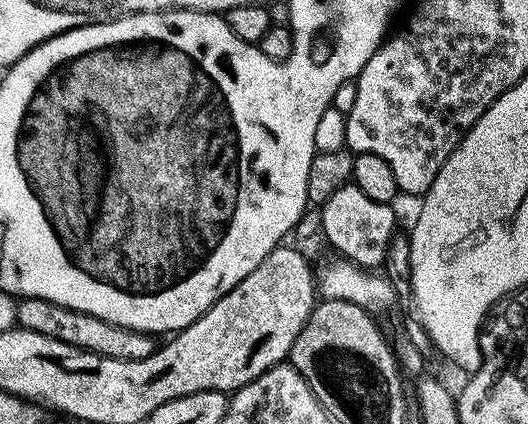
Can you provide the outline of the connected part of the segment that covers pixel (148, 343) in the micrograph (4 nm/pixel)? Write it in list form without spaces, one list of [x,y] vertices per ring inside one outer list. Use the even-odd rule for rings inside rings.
[[[35,296],[17,301],[17,323],[28,331],[47,335],[48,338],[57,338],[59,342],[68,342],[71,350],[95,352],[104,358],[140,362],[140,358],[148,358],[156,351],[155,337],[151,333],[116,326],[104,318],[96,318],[92,314],[84,314],[80,310],[72,310],[68,306],[60,306],[56,302],[48,302]]]

